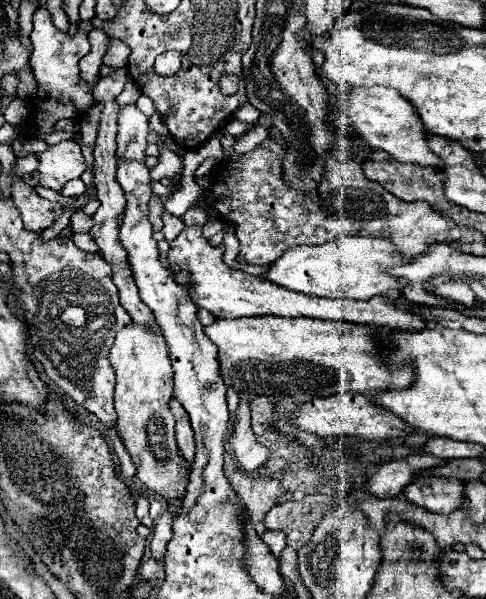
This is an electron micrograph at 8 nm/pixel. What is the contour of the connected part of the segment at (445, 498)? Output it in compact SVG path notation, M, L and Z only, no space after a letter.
M421 476L415 484L407 484L403 498L435 514L449 514L461 506L463 482L455 478Z

